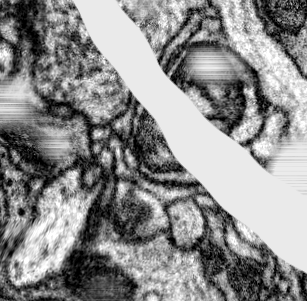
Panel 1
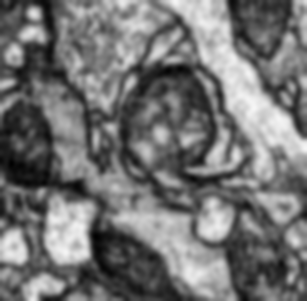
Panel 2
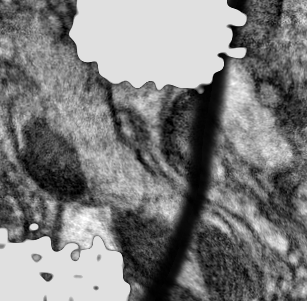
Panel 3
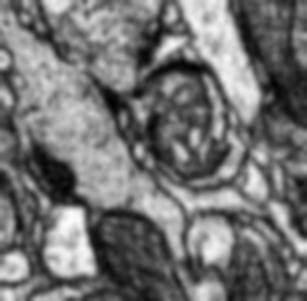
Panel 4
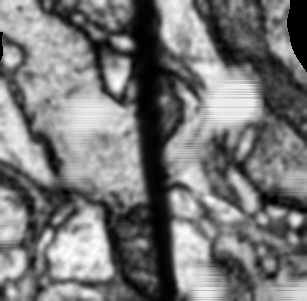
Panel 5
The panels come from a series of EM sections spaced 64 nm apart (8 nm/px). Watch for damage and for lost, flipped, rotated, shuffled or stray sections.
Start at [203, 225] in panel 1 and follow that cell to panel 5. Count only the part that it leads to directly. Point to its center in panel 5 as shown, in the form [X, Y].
[179, 254]

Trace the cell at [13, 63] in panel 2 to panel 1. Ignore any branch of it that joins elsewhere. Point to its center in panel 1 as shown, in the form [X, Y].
[2, 59]

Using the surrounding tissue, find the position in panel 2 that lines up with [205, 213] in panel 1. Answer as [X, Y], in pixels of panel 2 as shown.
[236, 201]

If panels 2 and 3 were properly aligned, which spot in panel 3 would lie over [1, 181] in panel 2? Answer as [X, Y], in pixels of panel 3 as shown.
[31, 187]

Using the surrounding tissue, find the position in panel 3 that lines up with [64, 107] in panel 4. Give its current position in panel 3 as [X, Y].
[63, 104]

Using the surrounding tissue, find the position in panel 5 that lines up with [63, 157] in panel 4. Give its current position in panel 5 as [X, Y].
[89, 159]

